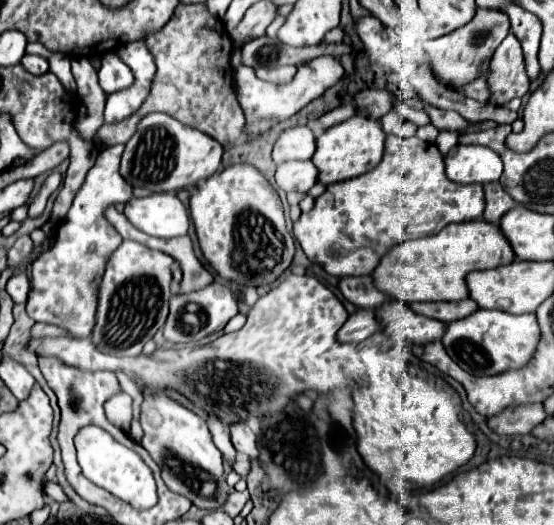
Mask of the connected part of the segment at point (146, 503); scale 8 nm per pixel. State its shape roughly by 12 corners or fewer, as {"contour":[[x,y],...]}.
{"contour":[[98,426],[74,438],[85,478],[135,508],[157,502],[149,466]]}

